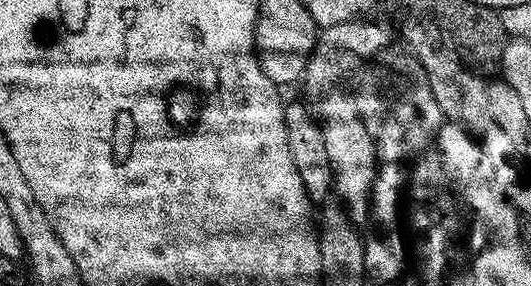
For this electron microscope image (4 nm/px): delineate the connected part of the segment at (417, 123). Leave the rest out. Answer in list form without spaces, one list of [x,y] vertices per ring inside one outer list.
[[[387,48],[382,51],[383,63],[380,66],[371,66],[367,71],[364,69],[358,75],[358,78],[360,77],[359,87],[354,87],[353,93],[357,100],[357,108],[361,112],[361,120],[375,145],[376,155],[384,163],[398,162],[403,164],[406,163],[406,158],[408,160],[418,158],[424,150],[434,143],[439,129],[445,125],[445,119],[437,100],[433,100],[433,88],[429,88],[427,73],[425,68],[421,68],[419,59],[410,52],[398,54],[397,51],[391,49]]]

